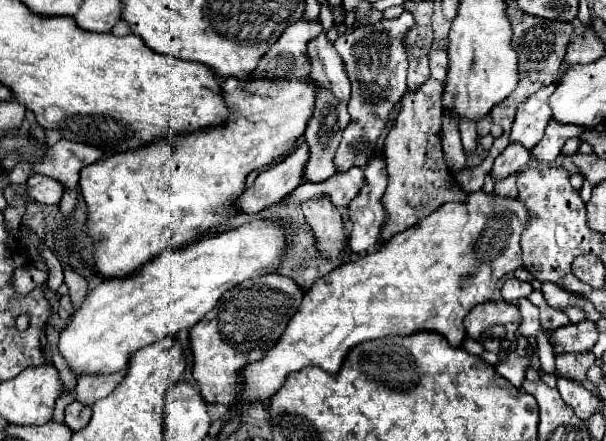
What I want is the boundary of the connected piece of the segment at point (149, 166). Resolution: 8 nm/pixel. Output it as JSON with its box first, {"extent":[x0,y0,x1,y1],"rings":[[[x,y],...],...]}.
{"extent":[79,20,323,280],"rings":[[[297,20],[293,24],[289,24],[289,28],[285,28],[285,32],[279,36],[279,40],[267,50],[267,54],[259,60],[257,68],[251,72],[251,76],[247,80],[239,80],[235,76],[229,76],[221,88],[223,88],[223,98],[229,106],[229,112],[231,112],[231,122],[225,124],[225,126],[219,126],[219,128],[211,128],[211,130],[203,130],[203,132],[197,132],[197,134],[191,134],[191,136],[175,136],[173,140],[173,148],[169,146],[167,140],[161,140],[161,142],[155,142],[155,144],[149,144],[147,148],[139,148],[139,152],[121,152],[121,154],[113,154],[105,160],[99,160],[95,164],[89,164],[81,170],[81,180],[79,180],[79,188],[81,188],[81,194],[83,194],[83,200],[87,204],[87,236],[93,240],[93,266],[95,266],[95,272],[107,280],[111,278],[129,278],[133,276],[141,266],[145,266],[147,262],[151,262],[155,256],[159,256],[161,252],[165,252],[171,244],[173,246],[185,246],[185,244],[191,244],[203,236],[209,234],[209,230],[219,224],[221,220],[227,220],[231,216],[235,216],[237,212],[231,208],[231,200],[235,196],[239,196],[243,192],[243,186],[245,186],[245,178],[251,170],[261,170],[263,166],[271,164],[275,158],[291,152],[291,148],[295,148],[297,140],[303,136],[311,116],[313,116],[313,110],[315,110],[315,100],[317,100],[317,94],[319,94],[319,84],[315,80],[307,80],[309,72],[311,72],[311,60],[309,60],[309,54],[307,54],[307,42],[311,40],[311,36],[317,36],[323,32],[323,26],[321,22],[305,22],[305,20]]]}

